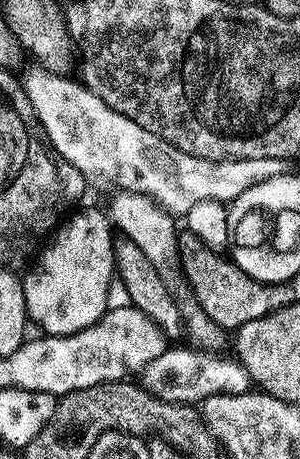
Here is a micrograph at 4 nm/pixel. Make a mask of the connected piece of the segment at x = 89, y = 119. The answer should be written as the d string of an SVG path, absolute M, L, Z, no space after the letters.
M34 68L24 80L24 89L46 141L63 162L72 164L84 175L91 187L106 190L115 186L118 192L141 194L167 214L185 216L200 200L214 198L229 204L240 196L240 192L248 192L248 188L283 173L284 162L280 158L236 158L213 162L192 156L140 128L140 124L104 104L102 97L89 86L72 79Z

